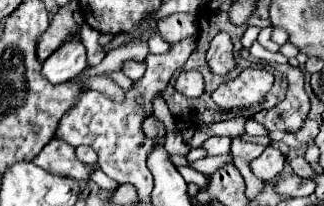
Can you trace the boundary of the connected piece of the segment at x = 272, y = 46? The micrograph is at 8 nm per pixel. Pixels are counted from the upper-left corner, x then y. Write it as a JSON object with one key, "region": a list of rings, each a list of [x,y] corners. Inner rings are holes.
{"region":[[[263,27],[257,41],[259,41],[265,49],[269,49],[269,51],[279,51],[279,45],[271,39],[271,33],[273,33],[273,27]]]}

